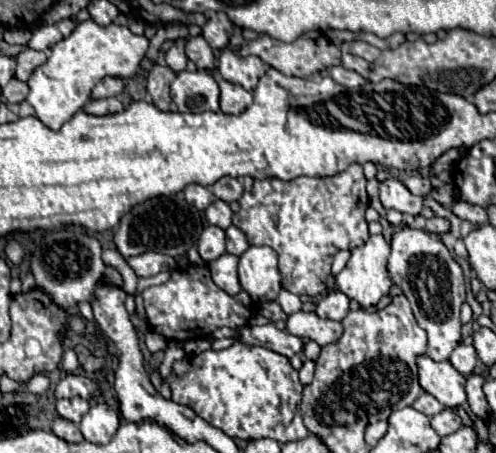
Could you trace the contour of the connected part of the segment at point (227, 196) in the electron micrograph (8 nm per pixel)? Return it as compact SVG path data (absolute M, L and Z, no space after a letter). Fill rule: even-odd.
M222 177L220 181L216 181L216 183L210 187L210 191L212 191L218 199L230 203L230 201L238 201L244 189L242 189L242 185L238 183L238 179L234 179L234 177Z

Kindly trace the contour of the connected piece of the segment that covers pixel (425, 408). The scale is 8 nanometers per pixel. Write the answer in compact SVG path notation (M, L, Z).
M422 393L416 401L414 401L414 405L412 405L416 411L422 411L424 415L428 415L428 417L432 417L432 415L436 415L436 413L440 413L440 411L444 411L446 407L442 405L442 403L438 403L430 393Z

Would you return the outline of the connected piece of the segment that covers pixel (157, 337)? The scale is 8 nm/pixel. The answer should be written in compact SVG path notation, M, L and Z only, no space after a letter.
M148 331L146 333L146 347L156 353L156 351L162 351L166 347L166 339L160 335L160 333L154 333L154 331Z

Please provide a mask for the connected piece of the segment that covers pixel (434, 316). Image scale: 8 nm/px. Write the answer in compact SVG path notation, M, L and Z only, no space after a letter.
M400 227L392 235L388 273L394 285L398 285L410 301L418 325L428 333L426 355L434 361L446 361L460 343L460 307L466 301L466 287L460 265L450 255L440 237L434 237L422 229Z

